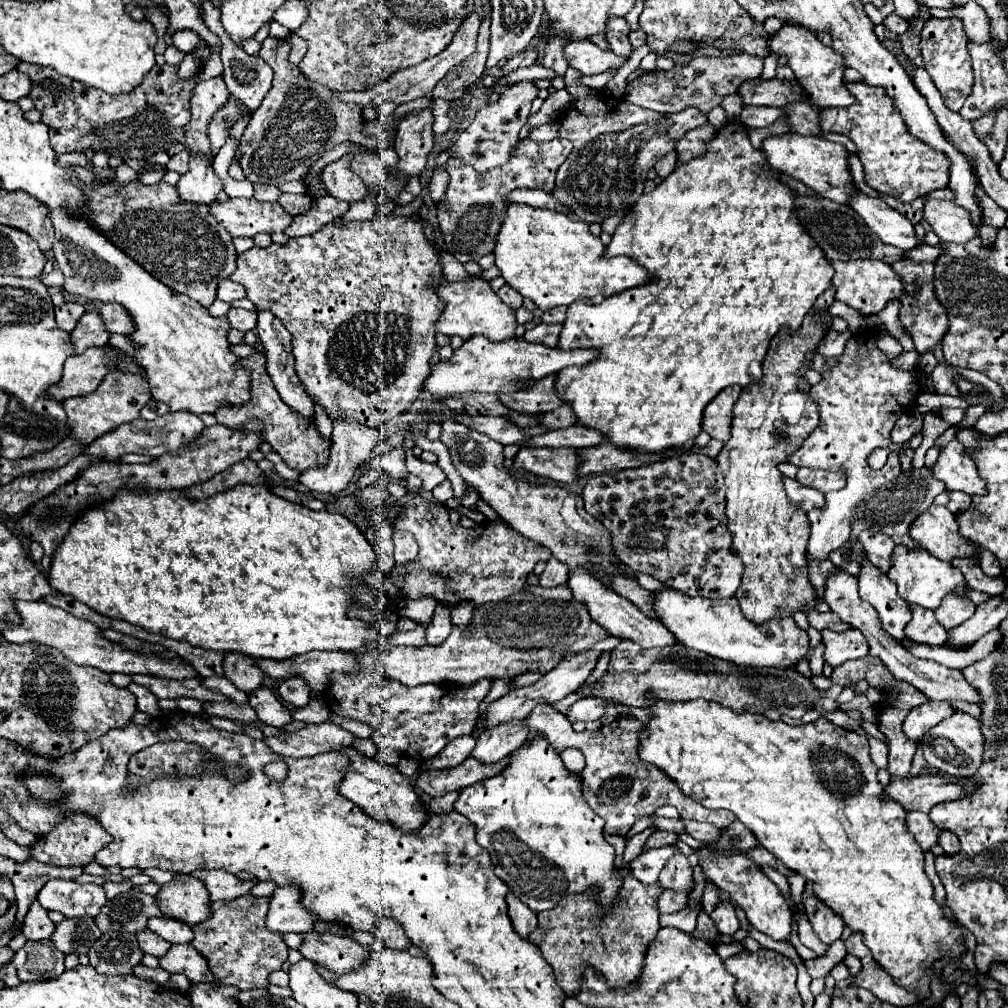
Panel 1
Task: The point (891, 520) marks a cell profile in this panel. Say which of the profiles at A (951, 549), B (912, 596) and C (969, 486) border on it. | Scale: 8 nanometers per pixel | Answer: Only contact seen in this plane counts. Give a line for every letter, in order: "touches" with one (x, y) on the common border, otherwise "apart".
A: touches (914, 523)
B: touches (905, 549)
C: touches (938, 479)

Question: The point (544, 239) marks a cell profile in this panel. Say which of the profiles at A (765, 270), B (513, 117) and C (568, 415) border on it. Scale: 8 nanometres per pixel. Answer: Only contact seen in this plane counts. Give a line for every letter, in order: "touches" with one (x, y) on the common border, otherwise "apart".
A: touches (622, 290)
B: apart
C: apart

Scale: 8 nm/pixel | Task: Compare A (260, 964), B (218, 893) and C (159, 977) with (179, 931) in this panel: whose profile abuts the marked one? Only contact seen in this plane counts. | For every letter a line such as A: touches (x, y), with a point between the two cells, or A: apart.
A: touches (193, 934)
B: apart
C: apart

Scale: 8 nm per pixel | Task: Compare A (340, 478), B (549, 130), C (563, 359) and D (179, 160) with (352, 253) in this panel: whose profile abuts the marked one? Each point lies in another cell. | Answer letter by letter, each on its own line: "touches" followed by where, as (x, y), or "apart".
A: touches (358, 423)
B: apart
C: touches (425, 379)
D: apart

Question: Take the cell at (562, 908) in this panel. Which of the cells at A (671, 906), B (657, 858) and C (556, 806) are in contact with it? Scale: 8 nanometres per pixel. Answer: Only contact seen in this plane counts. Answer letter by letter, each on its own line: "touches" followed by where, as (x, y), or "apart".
A: touches (657, 901)
B: touches (639, 880)
C: touches (594, 896)

